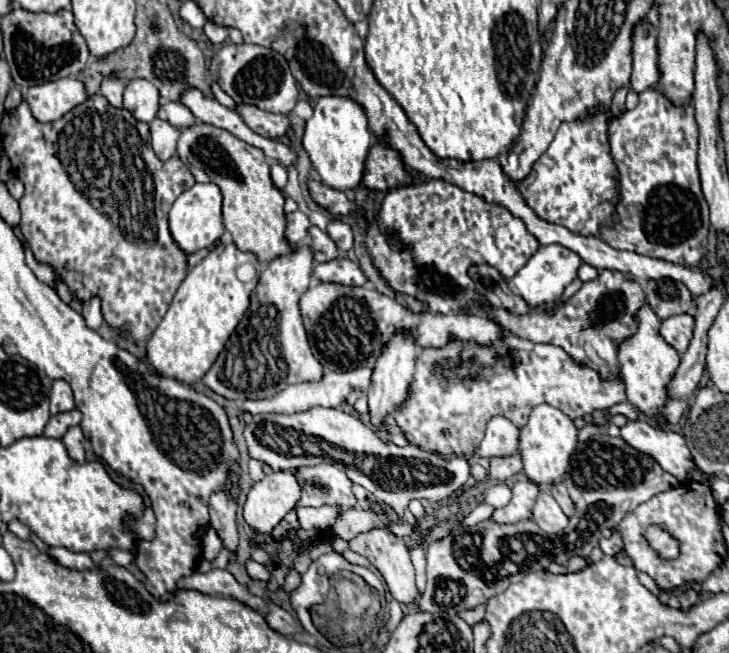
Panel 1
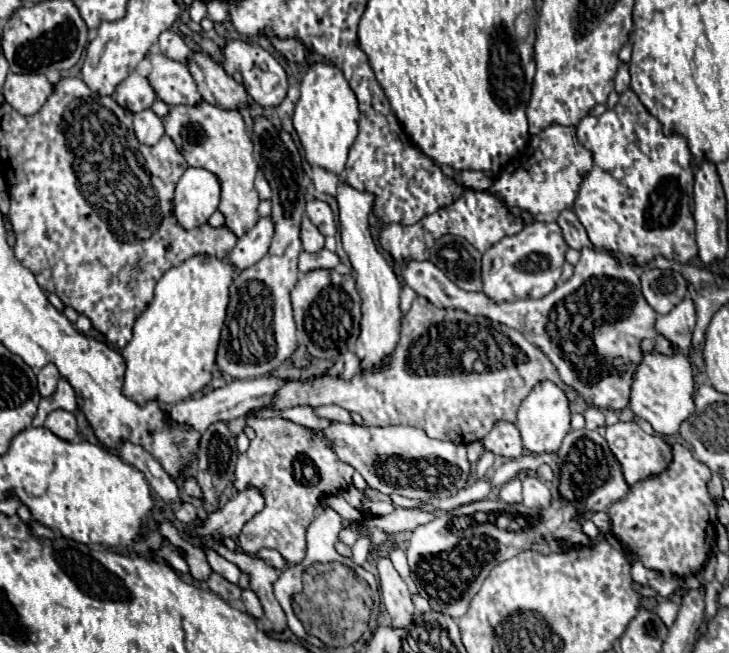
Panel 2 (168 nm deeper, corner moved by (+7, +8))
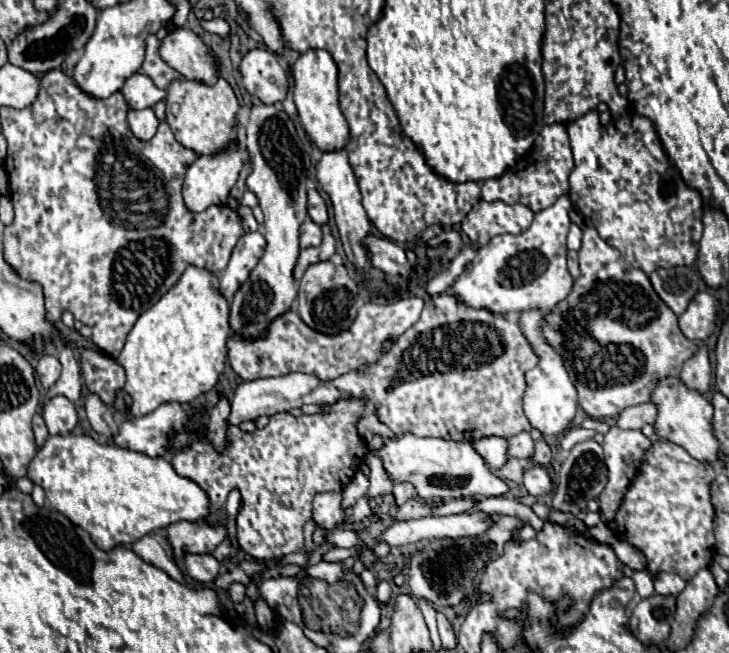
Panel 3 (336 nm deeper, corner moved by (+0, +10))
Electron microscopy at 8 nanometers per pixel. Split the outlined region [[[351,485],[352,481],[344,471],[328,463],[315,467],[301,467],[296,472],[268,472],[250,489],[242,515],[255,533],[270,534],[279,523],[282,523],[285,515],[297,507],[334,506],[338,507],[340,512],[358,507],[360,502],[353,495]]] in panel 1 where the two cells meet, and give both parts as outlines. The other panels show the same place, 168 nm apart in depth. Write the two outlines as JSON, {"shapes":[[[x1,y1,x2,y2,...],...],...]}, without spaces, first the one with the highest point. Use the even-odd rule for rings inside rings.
{"shapes":[[[328,463,315,467,301,467,301,469,296,470,296,476,298,476,302,488,301,500,297,501,296,508,334,506,338,507,340,512,344,512,358,507,360,503,353,495,353,491,351,491,352,481,338,467,332,467]],[[294,471,268,472,247,495,243,518,255,533,270,534,285,515,296,509,302,488]]]}

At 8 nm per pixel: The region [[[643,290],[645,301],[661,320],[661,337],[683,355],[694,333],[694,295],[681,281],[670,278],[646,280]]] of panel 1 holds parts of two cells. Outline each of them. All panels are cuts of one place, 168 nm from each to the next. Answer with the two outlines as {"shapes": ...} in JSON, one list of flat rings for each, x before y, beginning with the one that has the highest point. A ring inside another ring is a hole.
{"shapes":[[[670,278,646,280,643,283,645,301,650,303,660,320,673,315,693,314,694,295,681,281]],[[693,314,673,315,670,319,661,320,659,333,681,356,687,351,688,343,691,342,694,326]]]}

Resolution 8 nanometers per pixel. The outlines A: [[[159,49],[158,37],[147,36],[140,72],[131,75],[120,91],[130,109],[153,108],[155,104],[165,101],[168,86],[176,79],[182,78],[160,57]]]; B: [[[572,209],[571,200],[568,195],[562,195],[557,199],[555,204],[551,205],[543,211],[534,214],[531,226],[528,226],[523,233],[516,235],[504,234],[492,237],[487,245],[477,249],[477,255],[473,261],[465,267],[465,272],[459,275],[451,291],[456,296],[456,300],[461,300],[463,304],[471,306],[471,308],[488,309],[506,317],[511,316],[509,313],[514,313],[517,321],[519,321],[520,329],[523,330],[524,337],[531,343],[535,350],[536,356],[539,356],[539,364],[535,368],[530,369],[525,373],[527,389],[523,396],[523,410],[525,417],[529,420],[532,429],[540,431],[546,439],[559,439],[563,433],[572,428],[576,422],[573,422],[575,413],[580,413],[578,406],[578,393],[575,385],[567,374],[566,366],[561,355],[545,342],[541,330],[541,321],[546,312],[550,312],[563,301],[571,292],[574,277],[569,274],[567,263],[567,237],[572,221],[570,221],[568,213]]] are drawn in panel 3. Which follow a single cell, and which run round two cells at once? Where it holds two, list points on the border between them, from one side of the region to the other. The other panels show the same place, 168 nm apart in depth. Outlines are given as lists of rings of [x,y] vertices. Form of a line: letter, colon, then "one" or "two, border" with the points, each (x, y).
A: two, border (140, 72), (144, 72), (160, 88), (165, 90)
B: two, border (544, 313), (533, 309), (521, 312), (516, 316)

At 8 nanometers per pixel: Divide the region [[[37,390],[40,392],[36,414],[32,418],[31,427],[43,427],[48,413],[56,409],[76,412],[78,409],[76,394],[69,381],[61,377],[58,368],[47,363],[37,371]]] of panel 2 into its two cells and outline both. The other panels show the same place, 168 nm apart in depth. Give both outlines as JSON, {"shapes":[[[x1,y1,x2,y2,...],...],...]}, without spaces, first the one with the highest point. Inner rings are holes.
{"shapes":[[[47,363,44,367,37,371,37,390,40,392,41,397,48,397,56,391,58,380,61,375,58,368,52,363]],[[64,377,58,380,58,386,56,386,56,391,53,391,52,395,41,397,36,414,32,418,31,427,43,427,48,413,56,411,56,409,67,410,69,412,76,412,78,409,74,388,71,387,69,381]]]}

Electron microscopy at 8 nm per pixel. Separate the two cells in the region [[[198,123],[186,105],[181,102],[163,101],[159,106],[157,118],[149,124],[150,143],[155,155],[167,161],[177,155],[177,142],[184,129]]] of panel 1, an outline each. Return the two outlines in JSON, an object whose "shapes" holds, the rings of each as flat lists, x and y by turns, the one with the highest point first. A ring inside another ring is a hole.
{"shapes":[[[163,101,159,106,157,118,171,123,173,127,180,129,180,132,198,123,198,119,193,115,193,112,181,102]],[[155,118,149,124,150,143,155,155,161,161,167,161,177,155,177,142,181,136,180,129,171,123]]]}

